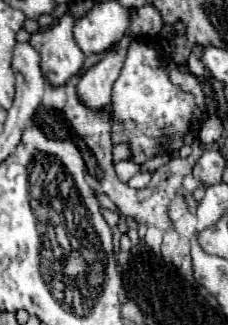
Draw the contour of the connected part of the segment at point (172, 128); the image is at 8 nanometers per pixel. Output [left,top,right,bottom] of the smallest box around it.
[112,40,194,164]

